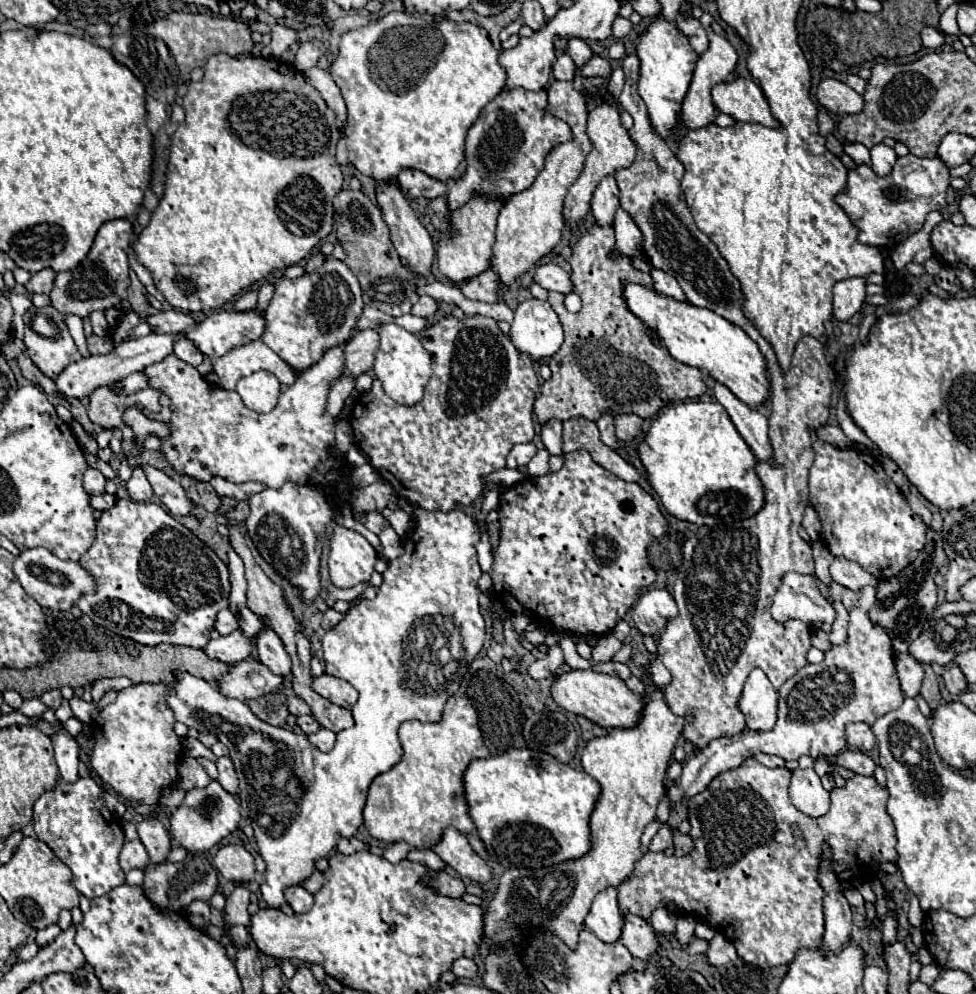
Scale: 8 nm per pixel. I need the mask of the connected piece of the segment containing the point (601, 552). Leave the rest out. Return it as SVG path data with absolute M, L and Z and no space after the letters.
M578 450L578 452L566 454L564 456L564 466L562 466L560 472L550 472L550 474L540 476L540 478L526 478L520 484L514 484L514 486L506 488L500 494L500 504L498 504L496 512L498 512L498 522L500 522L500 540L498 540L498 546L492 548L492 556L494 556L494 566L492 566L492 572L490 572L492 588L494 588L498 598L506 598L504 600L504 608L508 612L524 614L528 618L534 612L534 620L538 622L538 626L544 626L548 630L550 628L566 630L566 632L572 632L572 634L606 636L624 618L624 614L634 606L634 602L638 600L640 590L650 586L656 580L656 572L648 564L646 548L656 536L662 536L668 530L668 524L666 524L664 516L660 514L656 500L650 494L646 494L636 482L624 482L616 474L612 474L606 468L598 466L586 450Z

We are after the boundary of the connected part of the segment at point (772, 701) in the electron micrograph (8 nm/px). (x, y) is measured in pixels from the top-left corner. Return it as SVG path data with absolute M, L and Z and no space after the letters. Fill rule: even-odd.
M754 668L744 682L744 690L738 702L738 708L746 718L746 728L772 730L776 722L776 702L778 694L768 676L762 670Z

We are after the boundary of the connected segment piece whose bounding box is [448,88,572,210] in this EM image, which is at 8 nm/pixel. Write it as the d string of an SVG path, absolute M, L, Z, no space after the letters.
M502 90L470 126L466 136L466 174L450 188L448 208L456 210L472 192L486 192L498 198L510 198L512 194L528 188L536 174L544 168L544 158L558 142L572 138L566 122L544 114L546 90L528 92L528 90Z

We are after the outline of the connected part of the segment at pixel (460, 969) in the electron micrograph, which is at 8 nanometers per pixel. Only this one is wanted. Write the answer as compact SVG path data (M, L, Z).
M460 958L454 962L452 966L452 972L458 976L458 978L476 978L480 974L480 968L474 960L466 960L466 958Z

